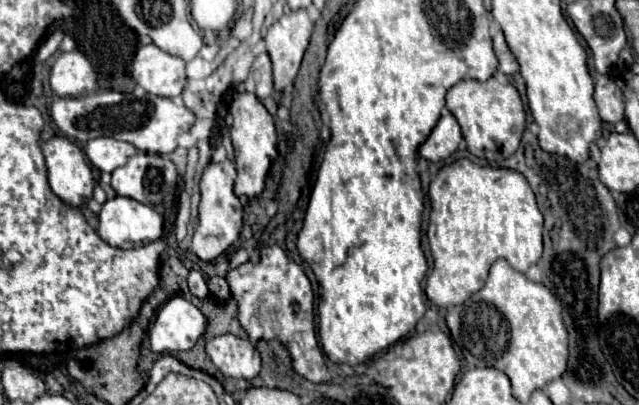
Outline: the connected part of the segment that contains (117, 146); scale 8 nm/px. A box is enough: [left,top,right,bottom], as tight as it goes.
[85,138,135,172]

